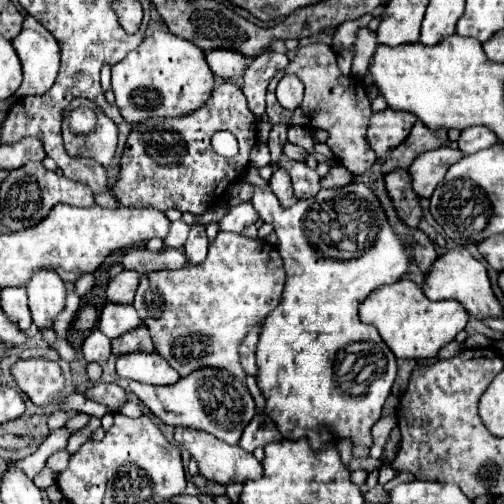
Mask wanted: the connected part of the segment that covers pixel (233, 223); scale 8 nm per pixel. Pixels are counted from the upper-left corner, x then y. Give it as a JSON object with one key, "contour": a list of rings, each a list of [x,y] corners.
{"contour":[[[242,202],[242,204],[230,208],[218,226],[222,232],[242,232],[256,220],[258,220],[258,212],[254,210],[254,206],[250,202]]]}

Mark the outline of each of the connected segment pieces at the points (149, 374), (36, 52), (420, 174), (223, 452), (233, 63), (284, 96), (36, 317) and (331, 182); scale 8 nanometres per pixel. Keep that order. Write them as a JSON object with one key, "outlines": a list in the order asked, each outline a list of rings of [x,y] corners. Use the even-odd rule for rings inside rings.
{"outlines":[[[[132,352],[124,354],[116,362],[116,370],[122,378],[136,380],[136,382],[148,382],[154,386],[168,386],[176,384],[180,380],[178,372],[168,366],[164,358],[160,358],[156,352]]],[[[26,16],[22,32],[12,40],[14,50],[22,62],[22,72],[24,72],[24,80],[20,84],[20,88],[16,90],[14,98],[26,98],[26,96],[42,96],[44,92],[50,90],[50,86],[56,80],[58,74],[58,66],[60,66],[60,50],[58,50],[58,42],[46,32],[46,28],[36,22],[32,16]]],[[[442,146],[432,152],[424,152],[420,158],[416,158],[412,162],[412,166],[408,168],[408,172],[412,176],[412,186],[418,192],[418,196],[430,198],[436,184],[440,184],[444,180],[446,170],[454,162],[458,162],[462,156],[464,154],[460,148]]],[[[176,428],[174,440],[180,442],[192,454],[192,458],[198,462],[200,474],[208,480],[214,480],[220,484],[232,484],[232,482],[246,482],[246,480],[262,476],[262,464],[254,458],[254,454],[242,450],[240,446],[228,446],[226,442],[218,440],[216,436],[208,432],[192,430],[192,428]]],[[[206,52],[206,62],[220,82],[234,82],[246,68],[246,58],[236,52]]],[[[286,76],[278,82],[278,102],[284,108],[298,108],[300,100],[304,96],[304,86],[296,76]]],[[[40,270],[28,282],[28,304],[32,312],[32,322],[44,330],[52,328],[58,314],[64,310],[66,286],[60,276],[52,270]]],[[[336,164],[336,166],[328,172],[328,176],[320,180],[320,184],[322,184],[322,188],[338,188],[338,186],[342,186],[342,184],[352,182],[352,178],[354,178],[354,176],[352,176],[346,168],[342,168],[340,164]]]]}

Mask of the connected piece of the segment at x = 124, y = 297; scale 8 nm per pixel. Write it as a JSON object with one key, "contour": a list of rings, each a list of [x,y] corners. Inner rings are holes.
{"contour":[[[122,270],[114,280],[110,280],[106,296],[110,302],[114,304],[132,304],[134,300],[134,292],[138,288],[138,280],[140,276],[136,276],[136,272],[128,272]]]}

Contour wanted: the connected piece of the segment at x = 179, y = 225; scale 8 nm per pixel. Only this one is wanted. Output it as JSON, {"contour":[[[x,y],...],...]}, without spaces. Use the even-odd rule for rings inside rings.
{"contour":[[[176,220],[170,224],[166,246],[168,248],[180,248],[186,238],[188,238],[188,224],[184,224],[184,220]]]}

